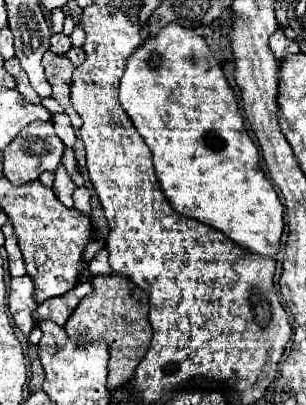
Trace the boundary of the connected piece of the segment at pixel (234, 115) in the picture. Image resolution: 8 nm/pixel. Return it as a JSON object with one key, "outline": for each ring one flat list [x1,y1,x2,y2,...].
{"outline":[[173,23,165,25,155,37,147,37,127,59,119,85,119,101,151,149,157,179,177,213,229,235,231,241,253,253,277,255,283,235,283,205,261,169,259,151,243,127,233,89,201,35]]}

